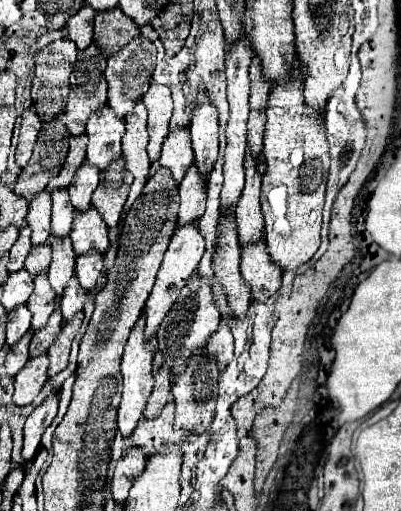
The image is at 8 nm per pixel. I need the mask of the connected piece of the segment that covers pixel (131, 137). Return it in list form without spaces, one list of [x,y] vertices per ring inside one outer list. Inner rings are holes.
[[[138,101],[134,111],[128,113],[124,119],[126,119],[126,133],[122,137],[122,151],[124,151],[124,159],[126,159],[126,169],[134,175],[134,183],[130,187],[130,195],[124,205],[124,211],[128,211],[132,207],[132,203],[140,197],[142,187],[146,185],[146,179],[148,179],[148,169],[150,169],[150,161],[148,161],[148,153],[146,153],[148,131],[146,131],[144,103]]]

